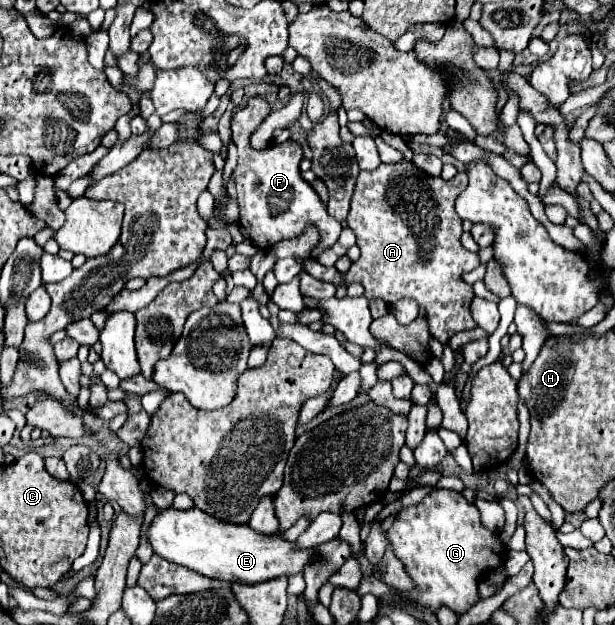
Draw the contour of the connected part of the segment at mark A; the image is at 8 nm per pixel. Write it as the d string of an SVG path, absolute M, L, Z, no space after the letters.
M409 160L399 164L381 164L373 172L359 172L355 192L351 198L351 210L347 216L347 226L357 236L357 246L361 250L361 258L351 264L347 274L339 274L335 268L327 268L319 264L317 260L299 260L307 274L311 274L317 280L333 282L339 286L341 282L351 284L359 282L365 286L365 296L369 298L381 298L387 304L395 304L401 298L413 298L419 302L419 306L425 310L425 316L429 320L431 334L443 344L449 344L449 338L461 330L475 328L475 320L469 312L469 304L473 298L473 286L465 284L461 280L461 274L467 270L473 270L479 266L479 256L475 252L469 252L461 246L459 238L463 234L461 218L455 212L455 198L459 192L463 192L467 186L467 174L459 172L453 180L433 178L415 168Z

